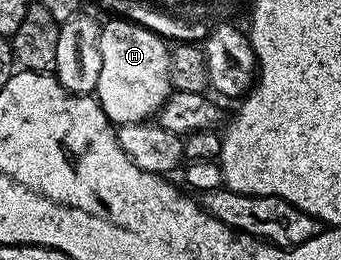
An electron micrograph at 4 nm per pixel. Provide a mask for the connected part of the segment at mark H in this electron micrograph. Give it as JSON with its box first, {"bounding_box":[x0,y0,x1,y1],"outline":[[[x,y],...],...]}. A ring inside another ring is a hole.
{"bounding_box":[95,18,173,125],"outline":[[[126,18],[111,19],[110,23],[101,23],[99,53],[103,69],[99,69],[95,98],[105,116],[115,125],[152,120],[173,91],[169,80],[170,44],[155,32]]]}

